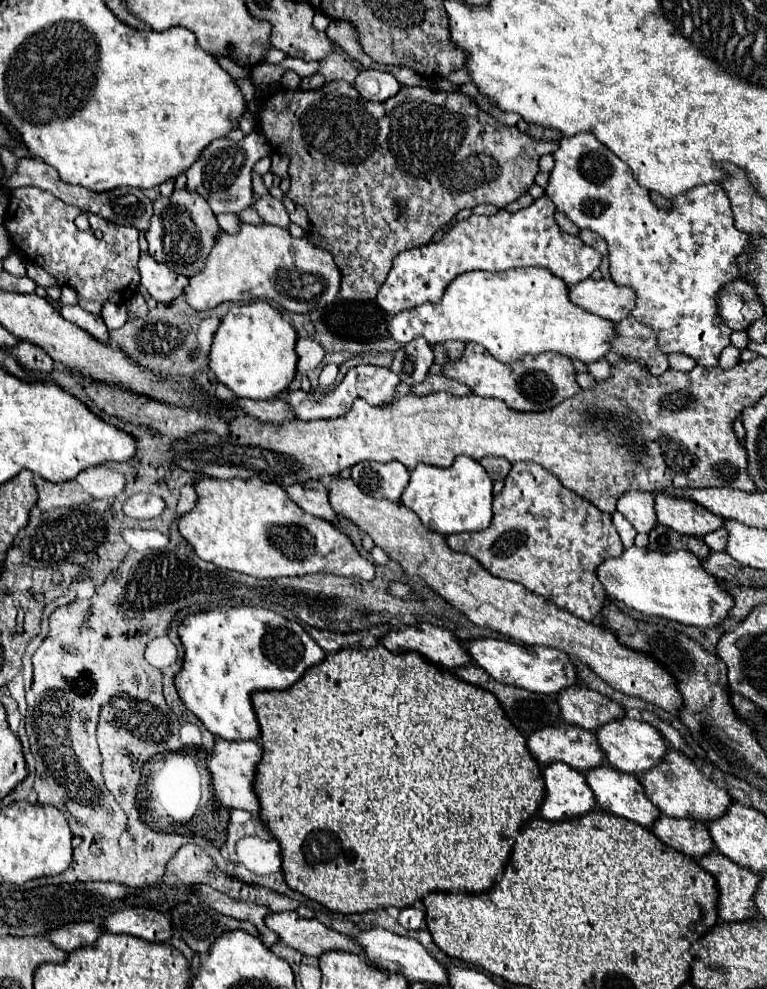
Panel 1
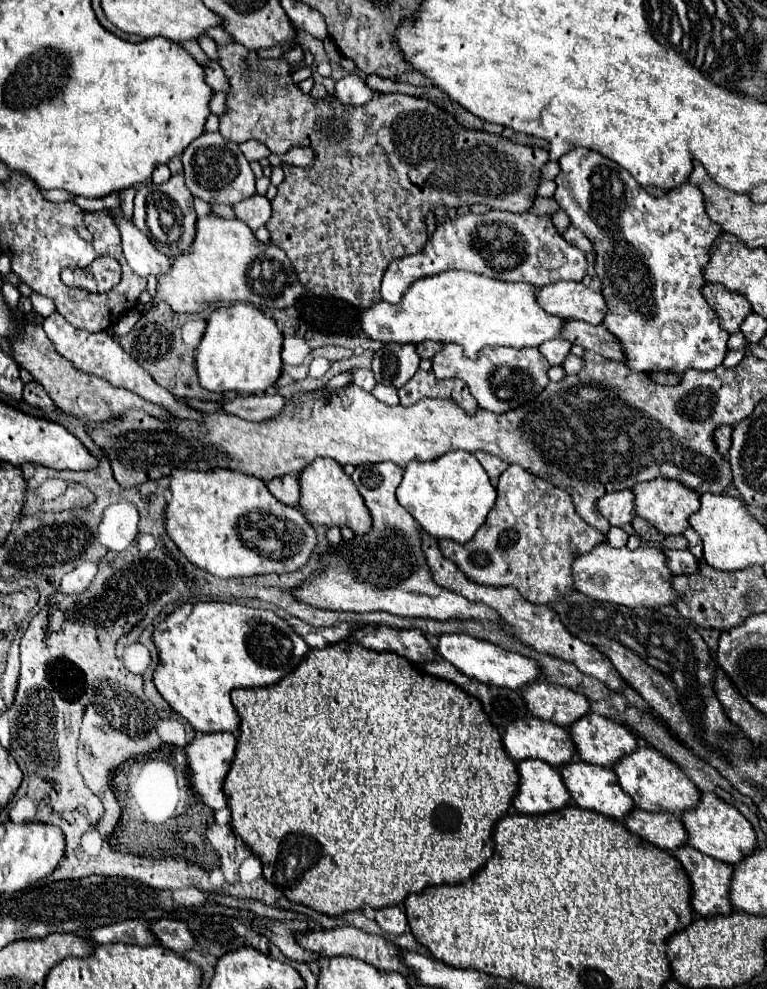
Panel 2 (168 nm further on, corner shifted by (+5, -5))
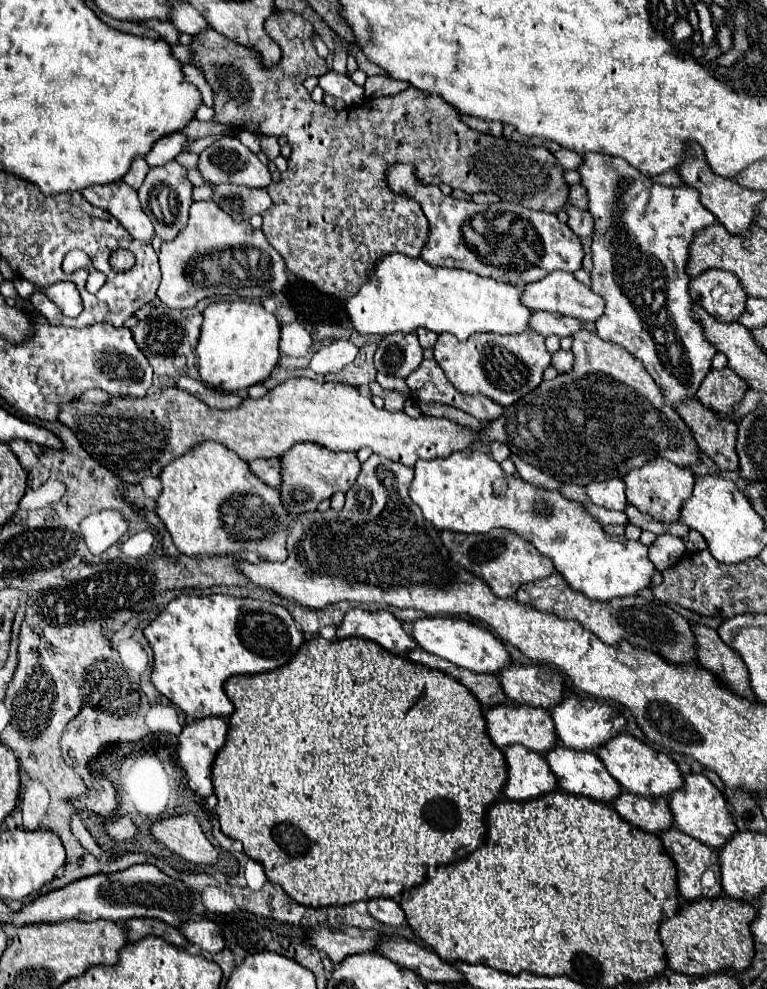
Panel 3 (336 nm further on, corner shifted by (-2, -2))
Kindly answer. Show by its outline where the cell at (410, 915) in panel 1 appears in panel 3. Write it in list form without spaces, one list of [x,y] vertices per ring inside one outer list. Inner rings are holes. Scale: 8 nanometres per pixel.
[[[377,898],[377,900],[369,900],[367,902],[369,914],[387,924],[387,926],[401,926],[405,922],[405,912],[401,910],[401,906],[395,900],[387,900],[387,898]]]

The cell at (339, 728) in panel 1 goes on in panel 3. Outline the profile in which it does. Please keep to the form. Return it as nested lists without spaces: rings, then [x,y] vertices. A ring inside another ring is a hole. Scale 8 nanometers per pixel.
[[[317,636],[307,640],[289,664],[273,672],[229,678],[225,682],[225,692],[229,694],[235,712],[231,716],[227,744],[213,762],[213,786],[215,796],[219,798],[215,812],[221,830],[229,838],[239,840],[243,852],[263,864],[267,878],[273,884],[279,884],[295,902],[303,906],[339,906],[373,898],[399,900],[405,890],[419,886],[439,866],[459,862],[485,844],[485,816],[489,806],[503,794],[507,784],[507,762],[487,734],[479,700],[475,700],[475,696],[471,696],[471,692],[455,678],[407,660],[405,656],[395,656],[371,640],[345,638],[329,642]]]

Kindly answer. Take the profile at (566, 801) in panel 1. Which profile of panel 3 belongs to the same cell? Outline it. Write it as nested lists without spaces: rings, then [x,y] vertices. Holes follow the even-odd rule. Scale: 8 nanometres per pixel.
[[[513,744],[505,748],[509,778],[503,794],[515,802],[527,802],[557,790],[555,774],[543,754],[535,754],[525,746]]]

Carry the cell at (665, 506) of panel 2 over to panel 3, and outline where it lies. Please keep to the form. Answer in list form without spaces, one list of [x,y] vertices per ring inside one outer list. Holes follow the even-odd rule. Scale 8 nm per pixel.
[[[651,460],[643,468],[631,470],[623,480],[625,480],[625,494],[629,504],[637,506],[645,514],[651,514],[655,520],[667,524],[679,520],[679,512],[685,500],[691,498],[691,486],[695,486],[693,472],[687,468],[679,468],[669,460]]]

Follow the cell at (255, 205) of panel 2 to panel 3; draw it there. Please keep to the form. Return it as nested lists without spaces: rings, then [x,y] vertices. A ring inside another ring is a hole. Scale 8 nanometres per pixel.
[[[219,184],[213,186],[213,190],[213,202],[217,202],[229,216],[233,216],[233,220],[249,220],[255,214],[263,214],[273,204],[265,188],[251,190],[235,184]]]

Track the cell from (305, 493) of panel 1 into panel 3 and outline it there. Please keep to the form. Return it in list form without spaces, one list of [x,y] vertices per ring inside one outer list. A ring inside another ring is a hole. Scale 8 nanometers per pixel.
[[[269,458],[269,460],[255,460],[249,462],[251,470],[255,476],[259,476],[261,480],[265,480],[269,486],[279,488],[279,484],[283,482],[281,478],[281,460],[279,458]]]

